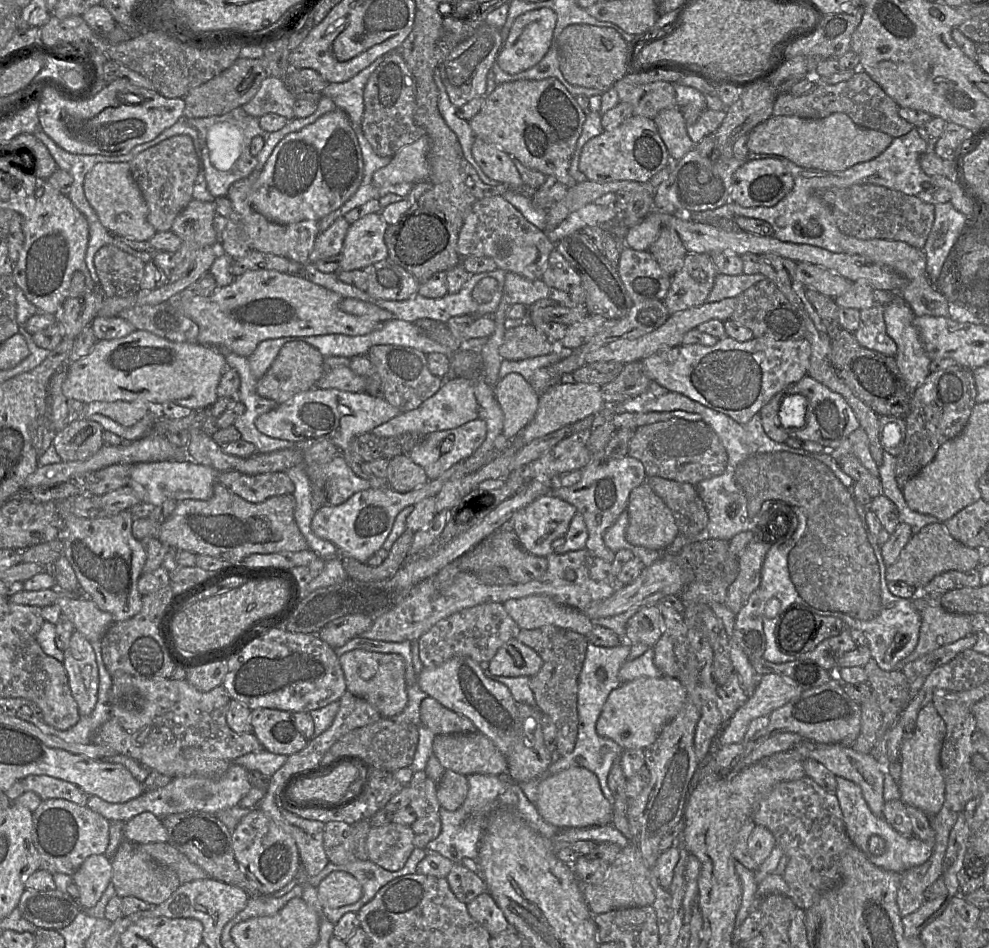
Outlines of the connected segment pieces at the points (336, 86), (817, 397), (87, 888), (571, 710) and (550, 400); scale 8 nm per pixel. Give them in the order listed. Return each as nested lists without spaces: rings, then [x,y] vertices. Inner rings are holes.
[[[385,55],[377,58],[368,67],[353,78],[341,83],[328,83],[321,92],[334,101],[337,108],[343,110],[353,126],[360,126],[364,113],[363,93],[370,75],[383,62]]]
[[[805,375],[794,385],[787,387],[787,396],[801,394],[807,400],[806,422],[801,428],[784,428],[790,437],[801,441],[813,441],[826,449],[838,447],[852,432],[860,427],[859,421],[845,398],[827,386]]]
[[[104,854],[86,858],[72,875],[72,881],[79,889],[78,903],[82,910],[94,907],[111,882],[111,859]]]
[[[545,625],[536,629],[520,629],[517,637],[521,643],[532,648],[543,660],[543,665],[539,672],[530,677],[530,688],[535,697],[538,709],[545,715],[550,716],[554,722],[556,735],[556,753],[564,756],[573,751],[578,734],[578,679],[584,663],[588,640],[587,637],[573,630]]]
[[[558,383],[548,388],[539,398],[539,404],[534,418],[519,433],[519,435],[511,440],[517,444],[518,450],[532,442],[534,439],[555,432],[560,428],[572,425],[590,415],[600,414],[605,407],[601,395],[601,386],[589,383]]]

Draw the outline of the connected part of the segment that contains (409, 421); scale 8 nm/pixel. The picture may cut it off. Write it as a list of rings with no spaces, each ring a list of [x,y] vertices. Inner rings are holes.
[[[459,377],[445,380],[441,388],[416,409],[401,413],[389,421],[375,427],[371,432],[379,437],[399,436],[405,433],[428,434],[457,428],[478,418],[477,403],[471,379]]]

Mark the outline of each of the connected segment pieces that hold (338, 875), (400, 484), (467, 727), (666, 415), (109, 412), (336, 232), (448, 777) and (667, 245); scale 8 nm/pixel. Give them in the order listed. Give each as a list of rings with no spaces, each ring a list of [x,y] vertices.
[[[334,871],[320,882],[317,896],[322,907],[337,909],[356,903],[362,897],[362,888],[349,873]]]
[[[399,455],[389,461],[387,468],[388,486],[396,492],[407,493],[428,482],[422,467],[408,455]]]
[[[428,696],[420,705],[421,724],[435,735],[465,734],[477,731],[475,725],[467,717],[460,715]]]
[[[630,408],[622,413],[615,414],[613,423],[616,429],[631,428],[636,430],[641,426],[666,421],[671,418],[682,418],[690,421],[703,420],[698,413],[689,413],[683,410],[643,413]]]
[[[95,401],[85,404],[83,417],[92,414],[102,414],[116,421],[123,426],[133,426],[148,413],[147,401]]]
[[[344,217],[337,218],[325,231],[319,232],[315,238],[308,261],[318,260],[341,253],[343,242],[350,224]]]
[[[446,769],[437,784],[437,799],[441,807],[448,811],[456,811],[464,803],[468,790],[465,775]]]
[[[662,227],[657,240],[652,243],[648,251],[661,269],[671,277],[681,267],[688,254],[678,233],[669,227]]]

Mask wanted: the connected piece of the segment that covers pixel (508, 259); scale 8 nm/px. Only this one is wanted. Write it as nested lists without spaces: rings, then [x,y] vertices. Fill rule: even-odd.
[[[490,196],[476,201],[459,231],[457,252],[461,258],[467,256],[486,256],[492,258],[497,268],[512,272],[530,280],[541,279],[547,268],[551,252],[555,244],[547,238],[547,233],[530,223],[512,204],[503,196]]]

